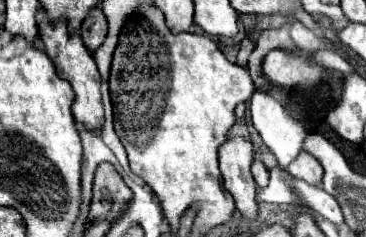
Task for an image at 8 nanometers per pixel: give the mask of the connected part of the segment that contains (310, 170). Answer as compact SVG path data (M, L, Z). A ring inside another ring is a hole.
M304 151L298 153L298 157L286 167L290 175L300 177L312 185L318 185L322 181L322 165L314 159L314 155L308 155Z

